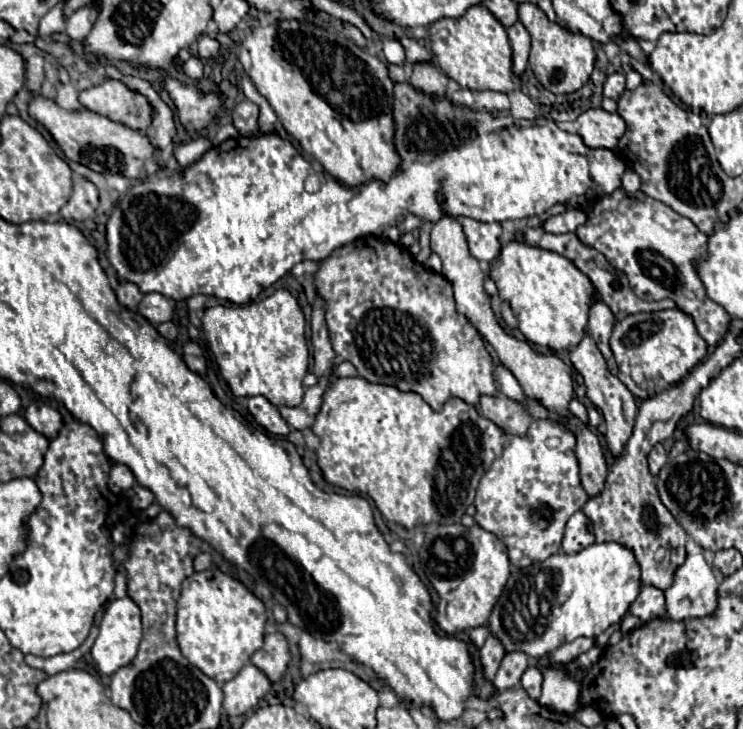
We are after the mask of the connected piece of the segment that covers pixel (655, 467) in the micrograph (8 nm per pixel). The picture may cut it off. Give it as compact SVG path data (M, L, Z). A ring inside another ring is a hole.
M662 444L653 447L650 455L648 455L648 463L650 463L650 471L656 475L668 461L668 453Z

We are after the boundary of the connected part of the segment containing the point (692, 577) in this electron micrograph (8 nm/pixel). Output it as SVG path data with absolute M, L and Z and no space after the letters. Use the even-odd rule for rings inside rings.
M702 553L688 555L684 565L680 569L676 569L672 587L664 591L664 595L666 595L666 615L674 621L688 621L692 617L714 615L716 609L718 609L718 597L720 597L718 587L720 587L720 581L714 575L712 567L706 563L704 555Z

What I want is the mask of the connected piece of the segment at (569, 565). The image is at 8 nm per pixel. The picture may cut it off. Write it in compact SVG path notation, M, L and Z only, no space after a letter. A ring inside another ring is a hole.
M592 543L576 555L556 553L546 561L530 565L528 569L512 569L510 579L492 609L488 619L490 635L496 637L506 653L522 651L532 659L542 659L556 651L560 645L578 637L598 637L610 625L620 623L628 611L628 605L636 599L640 589L640 567L630 549L618 543Z

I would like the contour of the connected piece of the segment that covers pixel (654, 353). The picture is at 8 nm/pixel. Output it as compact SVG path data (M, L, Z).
M682 309L636 313L614 325L610 347L618 363L618 379L640 399L648 399L682 381L708 353L708 343L696 331L692 315Z

